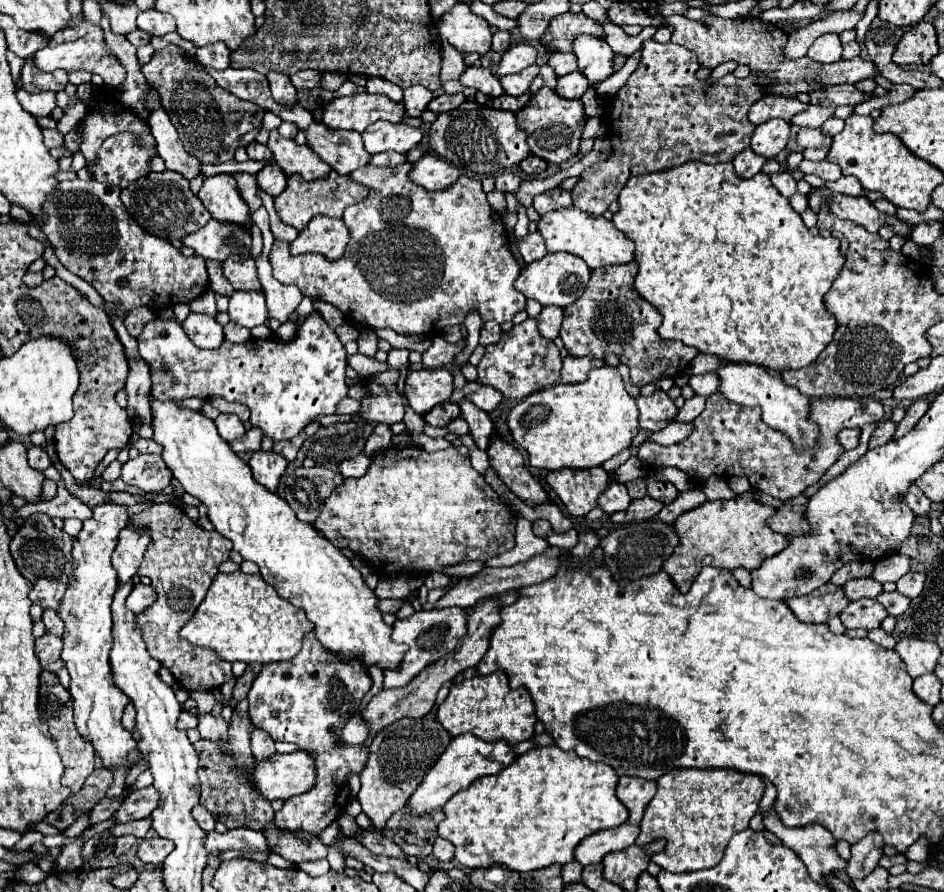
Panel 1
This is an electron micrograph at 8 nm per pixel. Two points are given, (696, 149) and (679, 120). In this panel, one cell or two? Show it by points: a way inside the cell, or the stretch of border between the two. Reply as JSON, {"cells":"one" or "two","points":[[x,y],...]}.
{"cells":"one","points":[[687,129]]}

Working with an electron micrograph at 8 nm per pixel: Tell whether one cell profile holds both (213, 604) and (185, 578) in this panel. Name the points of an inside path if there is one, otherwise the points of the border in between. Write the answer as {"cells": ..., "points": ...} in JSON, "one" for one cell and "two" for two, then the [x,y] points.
{"cells":"two","points":[[219,573],[212,580],[211,586],[208,588],[207,594],[204,596],[203,602],[198,606],[196,613],[182,629]]}

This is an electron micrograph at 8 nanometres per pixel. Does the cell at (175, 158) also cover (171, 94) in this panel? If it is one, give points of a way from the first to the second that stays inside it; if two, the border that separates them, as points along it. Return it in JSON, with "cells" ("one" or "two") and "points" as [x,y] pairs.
{"cells":"two","points":[[154,86],[157,93],[160,93],[161,105],[164,105],[165,113],[168,113],[172,124],[176,127],[186,152],[195,157]]}

